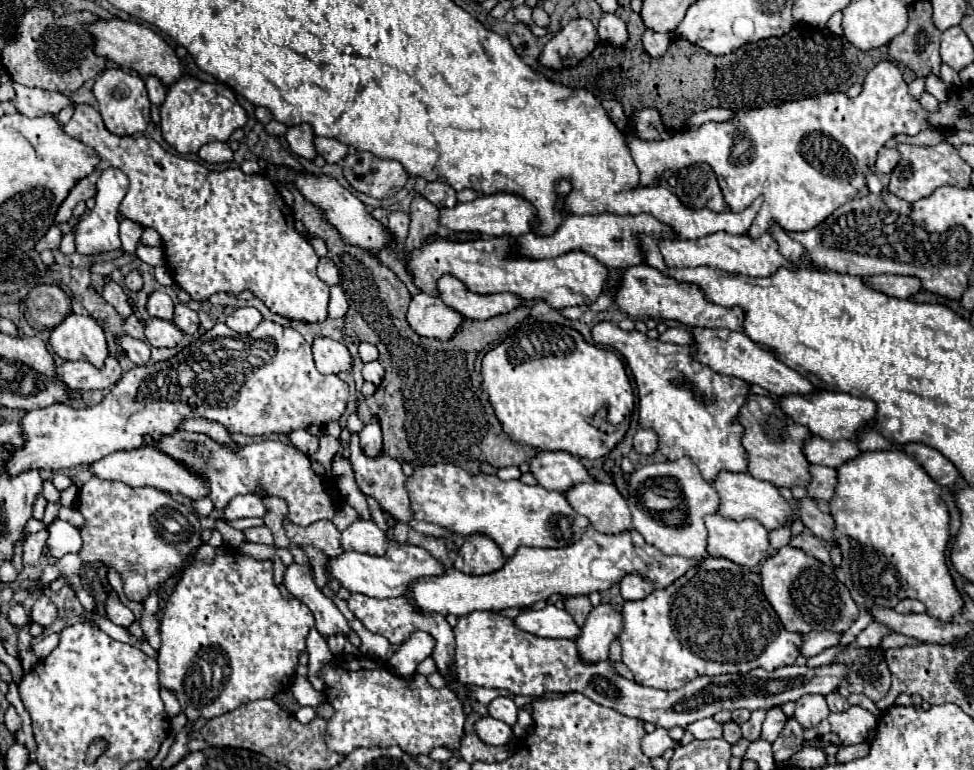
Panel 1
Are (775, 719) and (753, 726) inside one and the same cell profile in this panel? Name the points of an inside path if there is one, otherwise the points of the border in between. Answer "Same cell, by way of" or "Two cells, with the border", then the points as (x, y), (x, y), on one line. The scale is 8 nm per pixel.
Two cells, with the border (760, 738), (762, 724), (766, 715), (766, 710)

